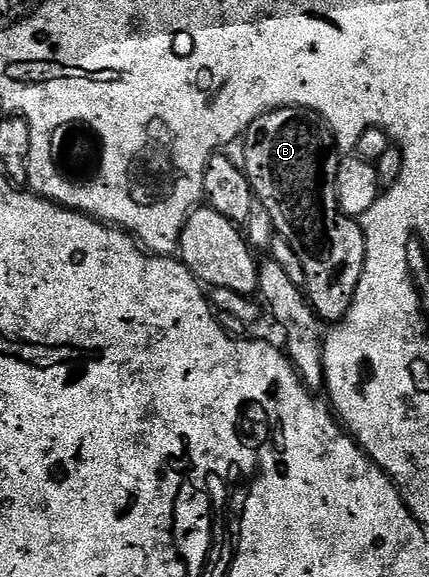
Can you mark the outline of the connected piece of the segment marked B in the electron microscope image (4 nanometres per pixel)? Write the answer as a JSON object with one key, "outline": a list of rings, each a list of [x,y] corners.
{"outline":[[[281,107],[256,117],[256,121],[248,125],[245,135],[241,136],[241,143],[240,163],[254,190],[254,198],[259,199],[268,211],[277,238],[287,242],[303,266],[306,274],[304,294],[310,300],[310,308],[323,324],[337,323],[346,316],[356,293],[356,285],[360,281],[366,260],[366,242],[362,232],[363,224],[357,218],[345,215],[338,207],[334,178],[339,156],[336,154],[333,138],[328,134],[327,128],[303,108]]]}

